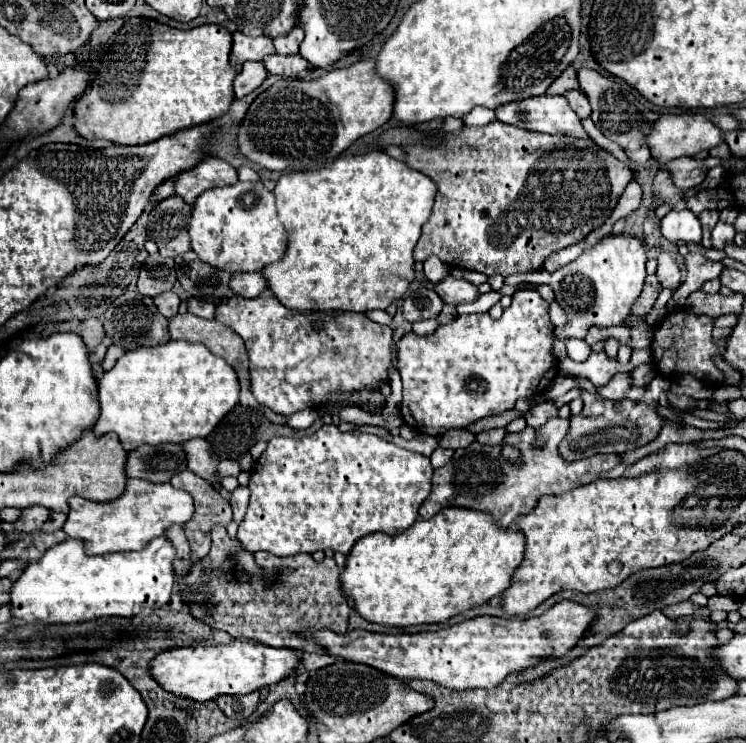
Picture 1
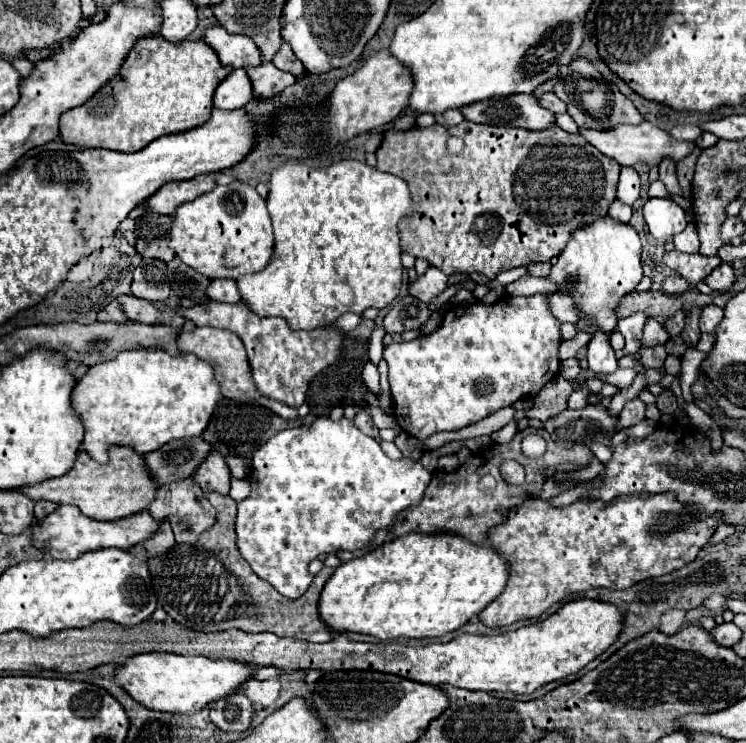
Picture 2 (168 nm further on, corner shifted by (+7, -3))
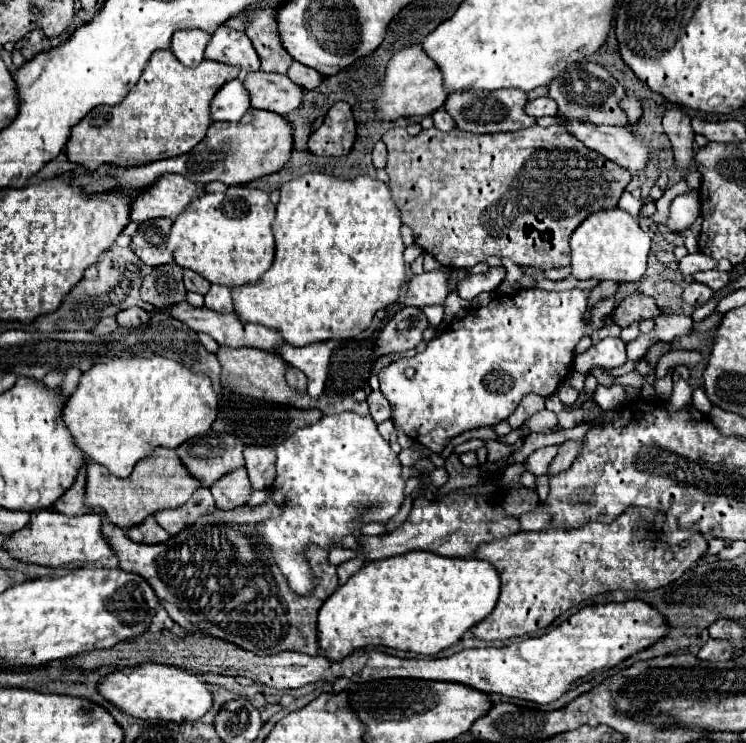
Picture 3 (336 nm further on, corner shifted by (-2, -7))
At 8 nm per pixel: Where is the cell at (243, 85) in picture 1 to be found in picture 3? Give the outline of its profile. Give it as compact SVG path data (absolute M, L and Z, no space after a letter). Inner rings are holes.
M241 80L227 82L211 102L211 118L213 120L227 120L237 122L245 116L245 112L251 108L251 98L247 88Z

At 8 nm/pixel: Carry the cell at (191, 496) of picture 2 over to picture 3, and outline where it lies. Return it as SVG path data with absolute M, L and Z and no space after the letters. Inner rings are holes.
M197 488L195 494L183 506L155 512L155 520L171 536L175 536L175 534L191 528L199 518L211 516L215 510L217 510L217 506L215 506L215 500L213 500L209 488Z

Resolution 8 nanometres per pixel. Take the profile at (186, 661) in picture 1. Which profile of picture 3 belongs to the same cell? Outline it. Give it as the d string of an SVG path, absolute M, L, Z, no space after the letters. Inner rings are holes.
M145 662L139 666L115 670L113 674L103 678L103 682L99 684L99 692L125 714L143 720L199 720L213 706L209 684L199 674L157 662Z

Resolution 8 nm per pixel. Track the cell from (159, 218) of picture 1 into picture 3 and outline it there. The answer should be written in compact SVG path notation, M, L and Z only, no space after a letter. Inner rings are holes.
M157 218L141 222L137 236L131 240L131 250L147 264L161 266L173 262L173 252L167 248L167 236L171 232L173 220Z

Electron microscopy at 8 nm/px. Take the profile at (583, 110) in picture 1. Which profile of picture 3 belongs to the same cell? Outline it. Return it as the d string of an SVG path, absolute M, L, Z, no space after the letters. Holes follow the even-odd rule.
M537 98L537 100L529 100L527 104L531 116L539 118L539 116L555 116L559 114L559 108L557 104L551 100L551 98Z

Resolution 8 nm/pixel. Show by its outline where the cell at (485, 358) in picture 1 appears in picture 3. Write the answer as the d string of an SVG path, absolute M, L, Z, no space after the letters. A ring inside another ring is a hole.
M521 290L515 296L493 298L487 306L475 306L465 318L453 320L445 332L427 342L427 348L413 358L401 358L391 362L379 372L379 384L383 396L393 406L393 422L403 428L403 432L423 444L433 452L443 452L447 442L467 430L481 426L495 426L517 408L521 398L529 392L539 396L551 396L573 372L573 354L577 342L597 328L603 328L603 318L611 314L615 298L601 300L593 310L587 306L585 290ZM585 312L591 312L591 320L585 322ZM405 368L413 368L415 376L407 380L403 376Z

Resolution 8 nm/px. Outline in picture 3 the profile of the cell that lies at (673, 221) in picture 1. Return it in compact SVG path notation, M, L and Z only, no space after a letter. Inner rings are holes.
M697 192L677 196L669 206L669 218L667 218L665 226L671 232L687 230L695 222L695 218L699 216L699 206L701 206L701 202L699 202Z

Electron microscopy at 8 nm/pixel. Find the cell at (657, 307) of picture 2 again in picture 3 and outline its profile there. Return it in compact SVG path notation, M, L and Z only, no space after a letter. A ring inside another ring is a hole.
M633 294L627 296L625 300L621 300L621 304L617 306L615 314L613 314L613 322L621 328L633 324L633 322L641 322L645 318L657 318L661 316L663 310L655 304L655 298L645 296L645 294Z

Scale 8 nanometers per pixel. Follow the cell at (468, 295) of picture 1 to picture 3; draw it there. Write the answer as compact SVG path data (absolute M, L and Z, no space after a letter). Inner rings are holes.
M437 268L433 272L423 272L411 278L405 304L417 306L417 308L425 308L429 304L443 304L447 294L449 294L447 270Z

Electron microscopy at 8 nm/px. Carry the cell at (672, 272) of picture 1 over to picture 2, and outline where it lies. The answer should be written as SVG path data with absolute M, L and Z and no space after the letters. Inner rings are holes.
M668 276L662 284L662 290L670 296L682 296L684 292L690 290L690 284L682 276Z

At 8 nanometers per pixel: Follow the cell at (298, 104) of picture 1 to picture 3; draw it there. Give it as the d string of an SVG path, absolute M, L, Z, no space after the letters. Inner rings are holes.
M419 44L403 48L397 52L385 68L381 96L375 100L375 116L379 120L397 120L411 116L427 116L445 104L445 90L441 80L441 70L425 56Z

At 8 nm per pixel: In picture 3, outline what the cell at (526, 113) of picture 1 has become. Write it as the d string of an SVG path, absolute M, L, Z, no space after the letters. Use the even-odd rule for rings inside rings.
M459 92L445 100L445 110L457 122L457 128L469 130L473 134L493 134L503 130L523 130L537 126L537 120L525 112L527 94L525 92Z

